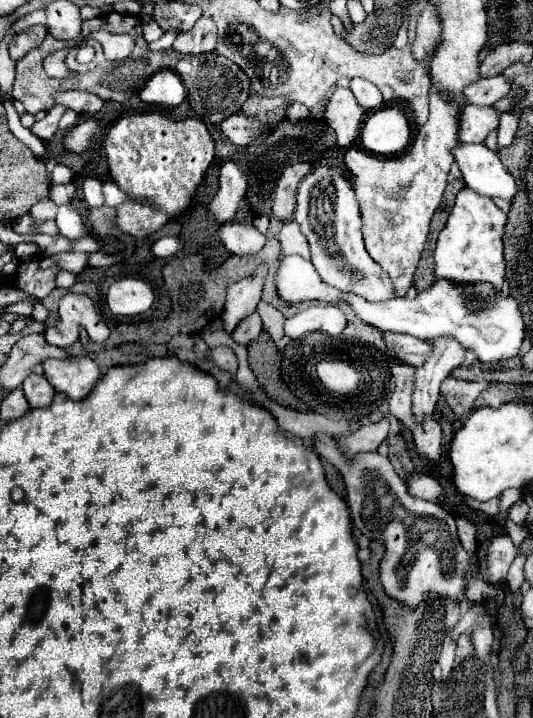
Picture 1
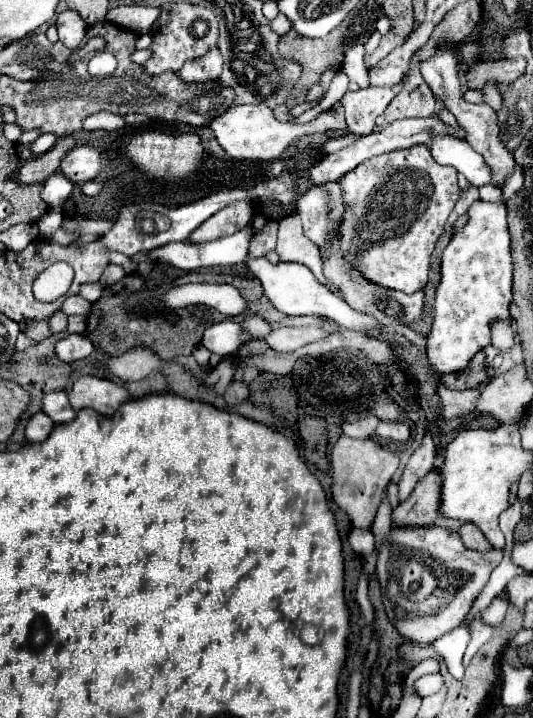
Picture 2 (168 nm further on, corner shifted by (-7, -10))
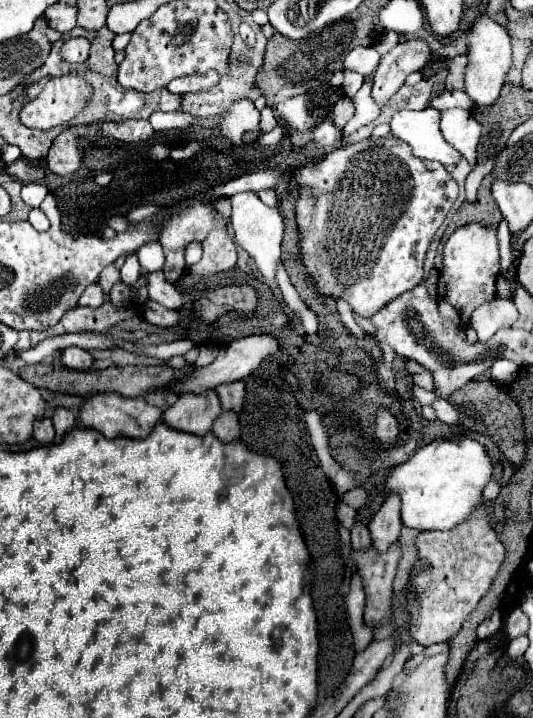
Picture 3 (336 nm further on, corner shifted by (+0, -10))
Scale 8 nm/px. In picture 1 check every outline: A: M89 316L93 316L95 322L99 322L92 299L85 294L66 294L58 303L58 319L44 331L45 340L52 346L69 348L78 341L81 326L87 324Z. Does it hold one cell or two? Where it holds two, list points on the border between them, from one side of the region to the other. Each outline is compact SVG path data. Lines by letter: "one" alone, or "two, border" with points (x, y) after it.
A: one

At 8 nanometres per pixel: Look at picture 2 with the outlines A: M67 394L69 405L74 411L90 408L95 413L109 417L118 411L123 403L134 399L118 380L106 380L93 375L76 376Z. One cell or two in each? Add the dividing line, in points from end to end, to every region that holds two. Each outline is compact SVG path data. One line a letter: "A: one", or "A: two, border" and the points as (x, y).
A: one

